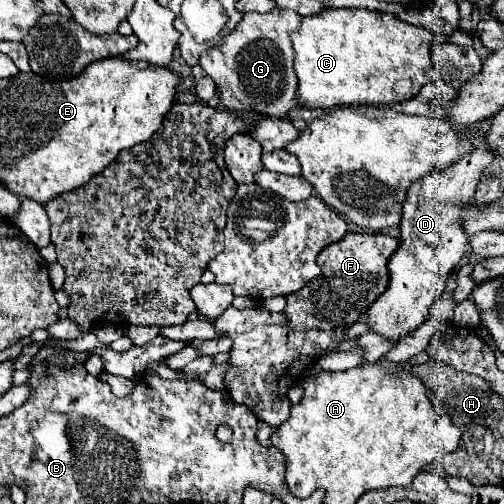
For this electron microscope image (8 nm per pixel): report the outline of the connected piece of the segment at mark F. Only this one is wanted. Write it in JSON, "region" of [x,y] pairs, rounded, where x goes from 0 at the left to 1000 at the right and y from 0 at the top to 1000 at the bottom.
{"region":[[[700,464],[665,484],[653,484],[633,504],[633,528],[641,536],[637,552],[617,556],[601,575],[569,587],[565,623],[577,651],[633,651],[661,655],[669,647],[704,643],[716,623],[744,599],[744,591],[768,571],[772,540],[768,516],[788,496],[792,476],[764,464]]]}

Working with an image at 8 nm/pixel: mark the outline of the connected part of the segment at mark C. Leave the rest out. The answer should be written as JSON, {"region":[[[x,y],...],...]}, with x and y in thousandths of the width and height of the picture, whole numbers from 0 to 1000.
{"region":[[[645,16],[629,32],[605,32],[597,56],[577,63],[577,79],[589,103],[589,190],[609,214],[661,214],[669,206],[784,206],[827,190],[839,167],[867,155],[867,139],[855,123],[855,91],[871,79],[867,67],[800,44],[772,24],[728,16]]]}

